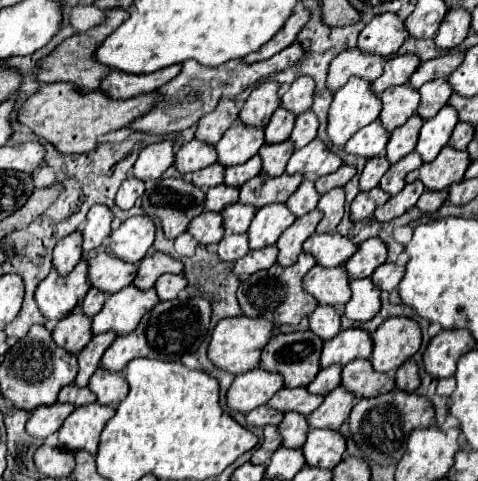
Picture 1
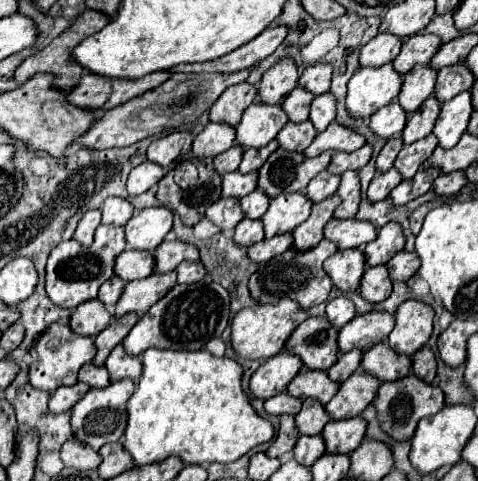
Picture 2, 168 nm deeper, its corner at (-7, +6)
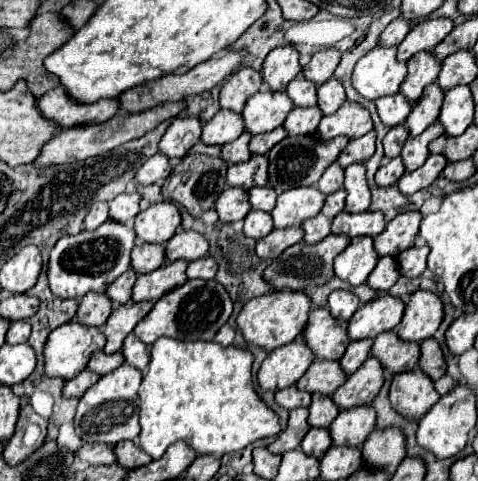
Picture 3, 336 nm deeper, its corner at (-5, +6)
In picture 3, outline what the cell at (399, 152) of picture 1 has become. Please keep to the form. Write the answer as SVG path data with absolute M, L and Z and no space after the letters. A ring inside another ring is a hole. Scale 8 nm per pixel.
M431 84L425 88L423 96L413 104L411 114L405 120L405 126L411 136L419 136L423 130L427 130L439 116L443 104L443 90L437 84Z

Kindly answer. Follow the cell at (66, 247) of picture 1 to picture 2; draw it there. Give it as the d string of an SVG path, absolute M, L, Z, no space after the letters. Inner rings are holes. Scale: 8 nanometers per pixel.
M89 210L89 212L79 220L79 226L77 226L73 238L79 240L79 244L83 244L83 246L91 246L95 228L97 228L99 224L101 224L101 210Z

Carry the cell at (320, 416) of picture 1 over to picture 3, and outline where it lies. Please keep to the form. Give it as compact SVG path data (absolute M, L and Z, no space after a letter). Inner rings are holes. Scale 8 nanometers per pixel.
M369 356L359 366L359 370L353 372L347 378L347 382L335 390L335 394L331 398L337 404L337 408L341 408L341 410L365 406L365 404L373 402L373 398L377 396L381 386L383 386L383 368L373 356Z

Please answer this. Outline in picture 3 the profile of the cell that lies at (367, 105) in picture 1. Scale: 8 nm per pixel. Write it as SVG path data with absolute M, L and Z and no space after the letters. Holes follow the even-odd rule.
M375 46L355 66L351 82L363 98L381 98L397 94L407 76L407 66L395 60L397 48Z

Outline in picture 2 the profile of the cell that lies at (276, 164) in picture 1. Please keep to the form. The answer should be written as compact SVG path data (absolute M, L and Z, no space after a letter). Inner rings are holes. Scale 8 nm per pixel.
M305 120L305 122L287 122L283 126L283 130L277 134L277 140L279 140L279 146L283 150L297 150L297 152L303 152L309 144L311 144L311 138L315 138L315 126Z

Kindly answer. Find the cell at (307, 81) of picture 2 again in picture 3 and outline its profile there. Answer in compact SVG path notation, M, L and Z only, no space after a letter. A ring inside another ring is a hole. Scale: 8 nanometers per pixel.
M335 48L319 50L317 54L313 54L311 62L303 68L303 76L319 86L333 76L333 72L339 64L339 58L341 58L341 54Z

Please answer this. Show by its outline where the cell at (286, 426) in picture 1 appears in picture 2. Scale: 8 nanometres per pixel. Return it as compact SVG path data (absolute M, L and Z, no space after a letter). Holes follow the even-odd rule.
M307 398L303 402L303 408L301 412L295 416L295 422L297 422L297 430L301 434L319 434L323 430L323 426L327 422L331 422L331 416L327 416L325 412L325 406L315 400L315 398Z

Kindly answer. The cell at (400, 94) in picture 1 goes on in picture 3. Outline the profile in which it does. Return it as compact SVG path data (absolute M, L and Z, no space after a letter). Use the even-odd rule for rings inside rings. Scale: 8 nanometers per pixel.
M419 52L407 62L407 68L409 68L409 74L407 74L405 82L401 84L399 92L407 98L409 104L415 104L421 98L425 86L429 86L437 80L437 76L441 72L441 64L435 60L433 54Z

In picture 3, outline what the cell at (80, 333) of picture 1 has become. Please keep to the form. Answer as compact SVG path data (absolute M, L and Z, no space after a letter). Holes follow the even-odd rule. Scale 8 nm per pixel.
M91 292L79 302L79 310L75 314L75 320L83 326L95 326L101 328L111 314L111 300L105 294Z

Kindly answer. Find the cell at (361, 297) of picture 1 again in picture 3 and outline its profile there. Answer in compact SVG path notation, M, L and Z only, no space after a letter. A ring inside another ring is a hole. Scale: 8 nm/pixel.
M383 256L379 258L375 270L369 274L367 284L377 292L387 292L397 282L397 278L399 278L399 268L397 268L395 258Z

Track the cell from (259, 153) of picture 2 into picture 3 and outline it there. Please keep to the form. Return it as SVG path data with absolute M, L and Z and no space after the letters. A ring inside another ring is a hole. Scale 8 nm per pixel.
M275 128L273 132L261 134L261 136L253 136L249 142L249 152L251 154L267 154L281 138L285 138L285 128Z

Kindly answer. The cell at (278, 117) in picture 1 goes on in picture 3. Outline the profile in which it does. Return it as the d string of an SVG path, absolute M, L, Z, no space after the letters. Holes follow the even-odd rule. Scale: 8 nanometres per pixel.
M301 74L287 86L285 94L293 100L295 106L299 108L309 108L309 106L315 106L317 104L317 94L315 94L317 86L309 80L305 80Z

